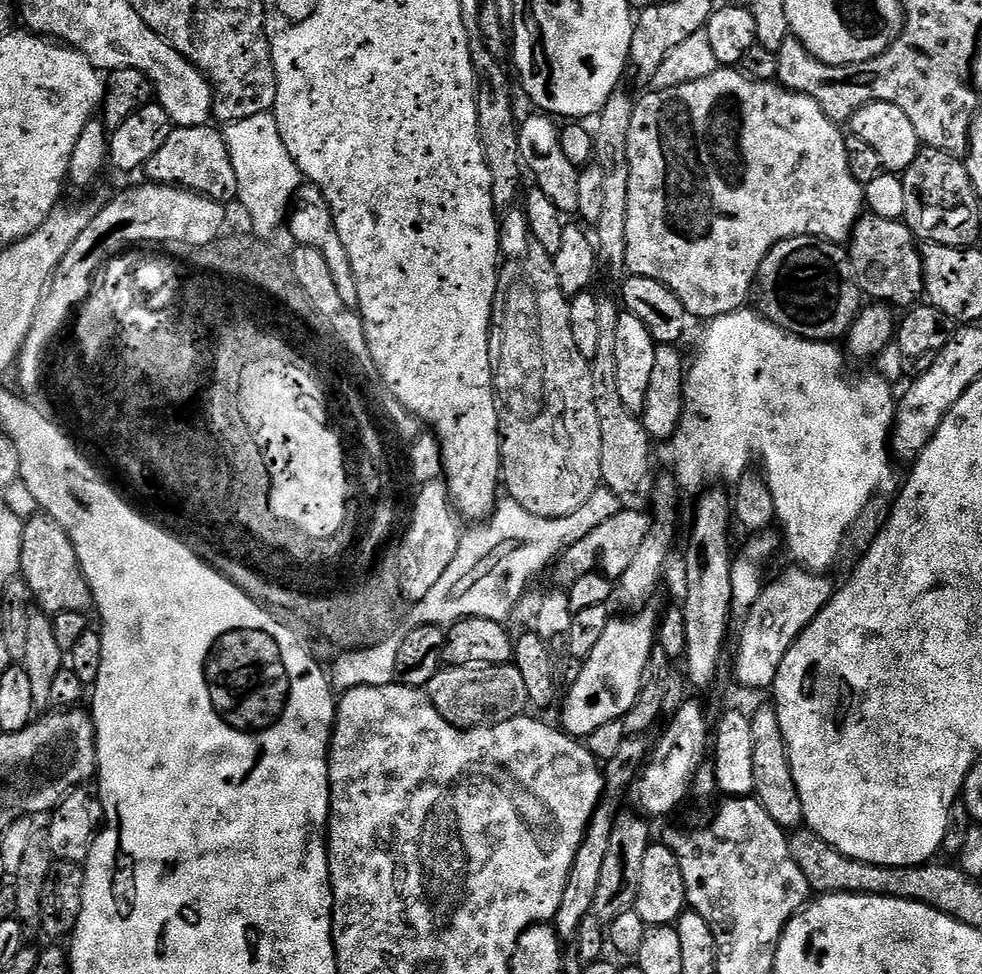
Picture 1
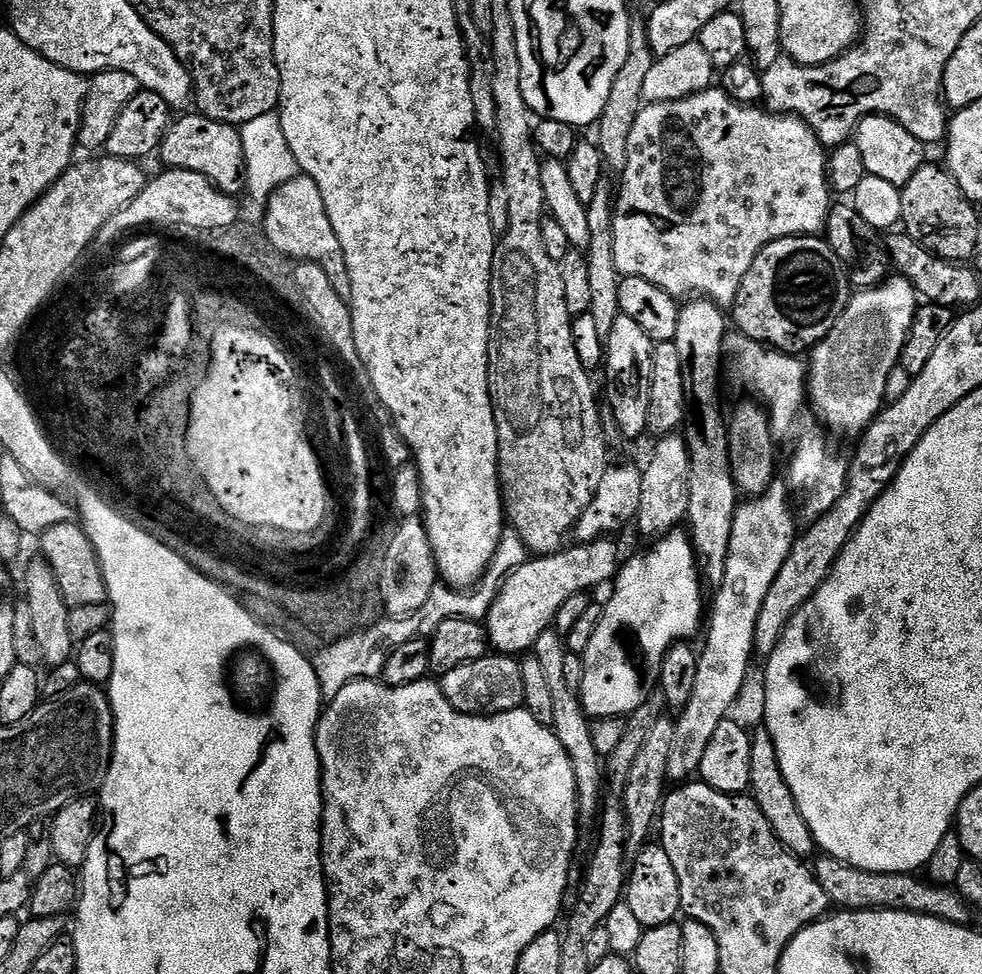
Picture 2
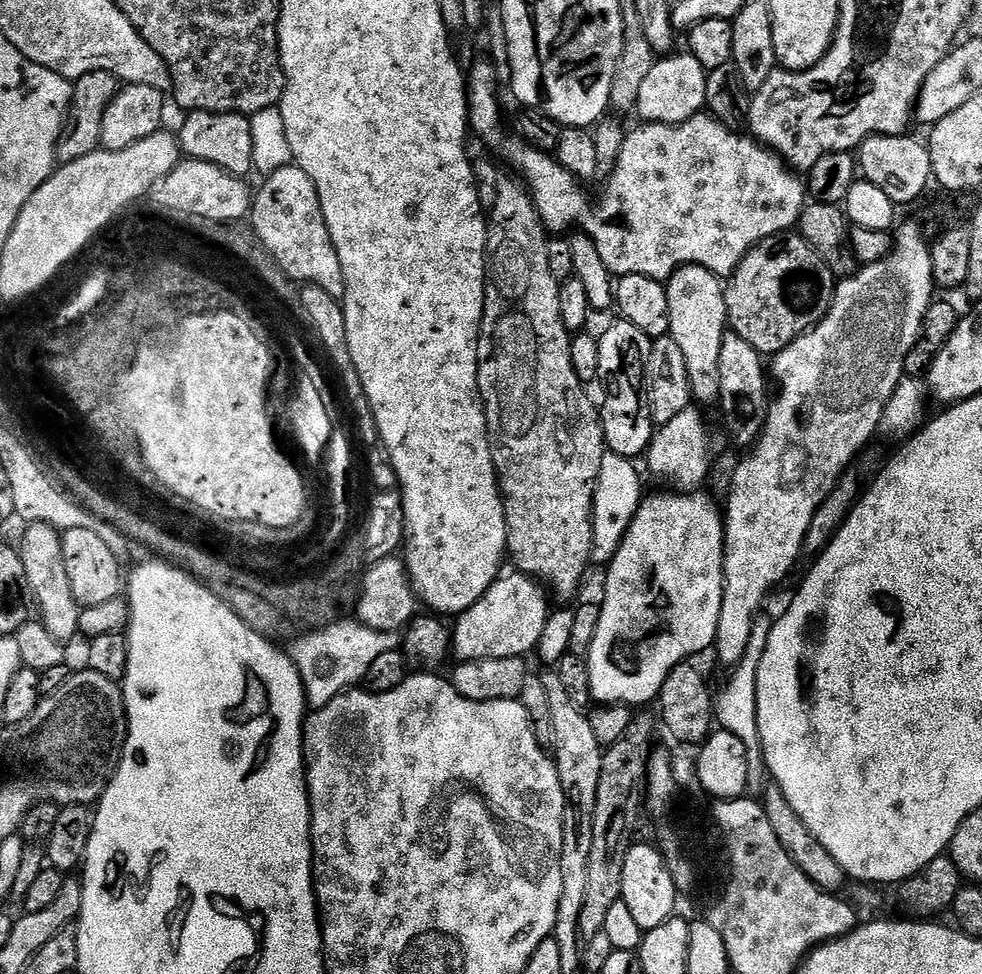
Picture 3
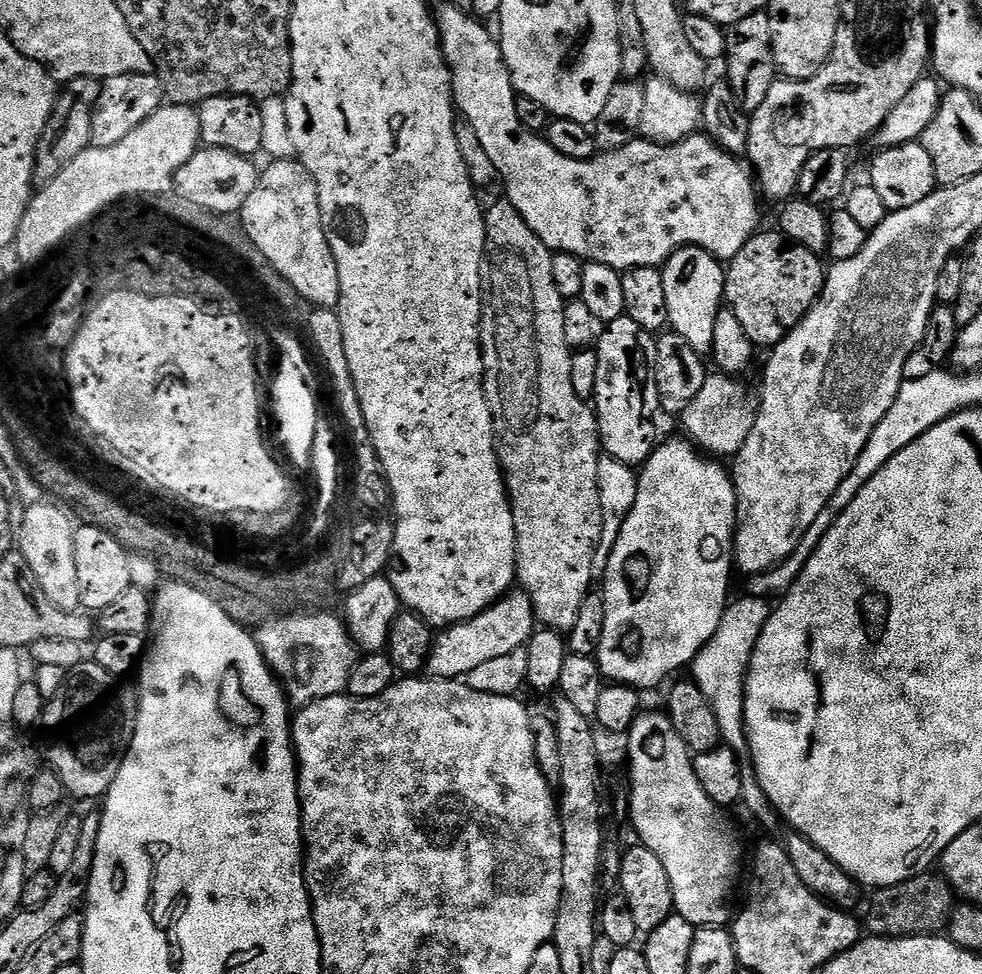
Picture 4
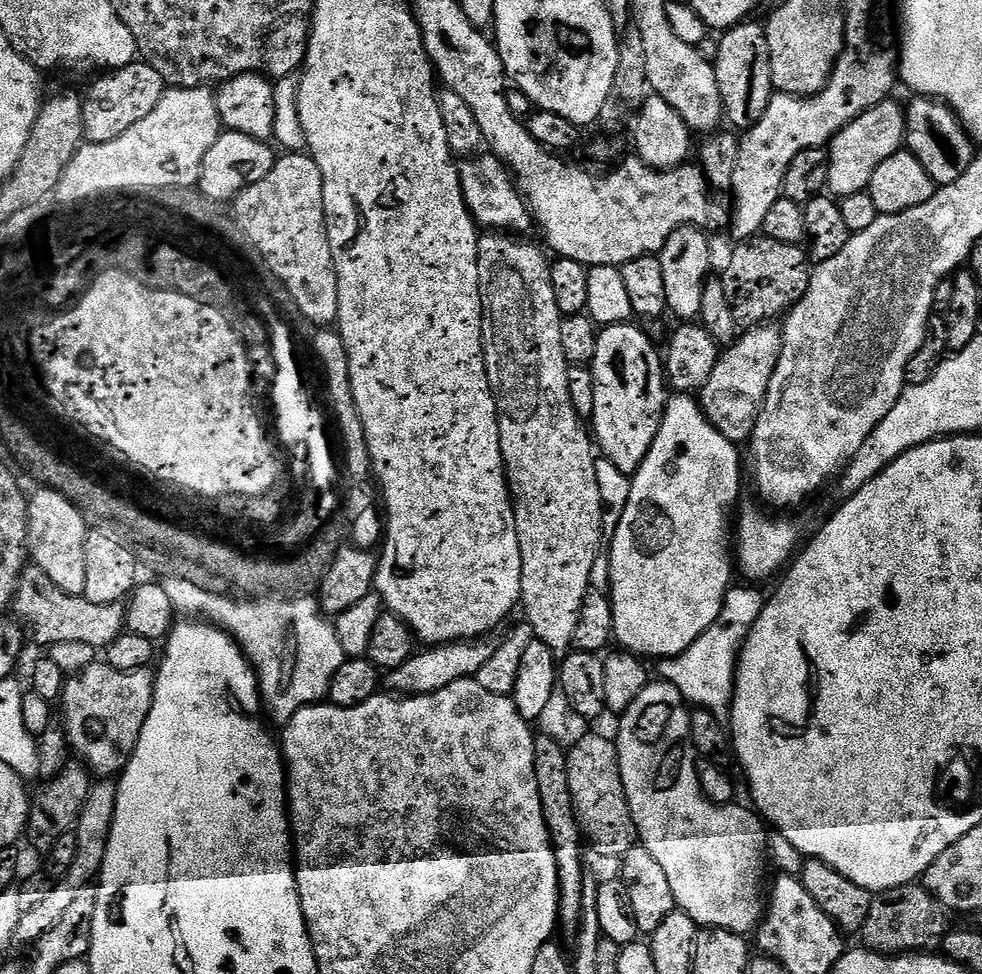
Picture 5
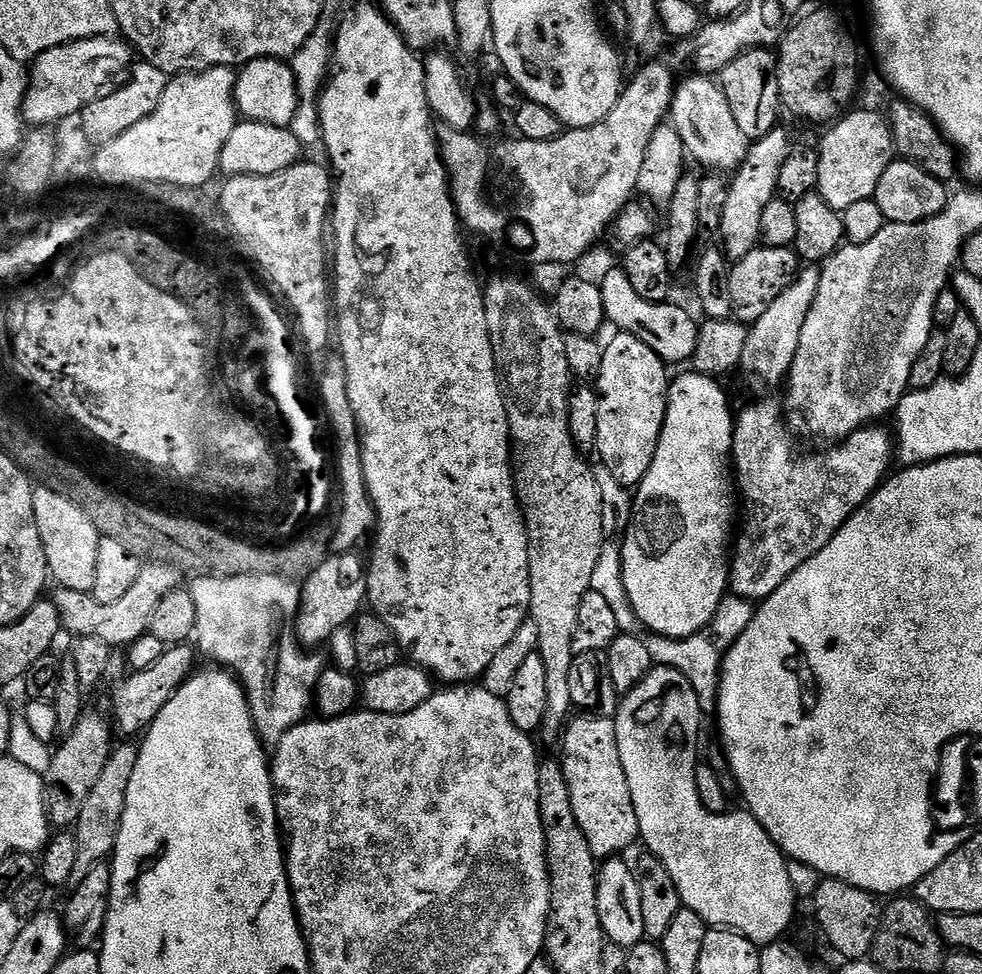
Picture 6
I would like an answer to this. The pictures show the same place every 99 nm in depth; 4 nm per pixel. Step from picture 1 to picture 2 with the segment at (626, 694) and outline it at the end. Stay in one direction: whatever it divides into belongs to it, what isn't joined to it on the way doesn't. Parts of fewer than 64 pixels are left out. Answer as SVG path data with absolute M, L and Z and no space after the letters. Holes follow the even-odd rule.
M673 530L659 537L655 541L656 544L649 552L640 552L637 556L632 556L621 563L614 583L611 585L613 596L606 600L604 604L604 613L598 622L598 630L594 630L594 638L590 638L590 646L583 652L584 658L584 677L582 678L582 686L578 693L580 703L584 705L584 712L589 718L599 718L602 716L618 716L621 718L631 717L633 712L638 711L644 703L649 699L648 692L644 687L647 684L655 685L660 679L660 667L663 664L663 659L666 658L667 651L670 650L672 644L677 641L691 641L691 636L696 631L701 631L702 621L706 616L706 600L704 604L705 587L702 585L702 577L700 569L696 566L696 551L692 549L692 541L689 533L684 530Z

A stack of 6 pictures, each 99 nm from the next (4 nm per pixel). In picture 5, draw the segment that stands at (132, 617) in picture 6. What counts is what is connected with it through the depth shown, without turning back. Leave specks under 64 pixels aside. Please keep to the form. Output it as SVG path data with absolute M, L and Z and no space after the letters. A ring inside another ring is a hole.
M25 567L16 587L14 612L21 625L40 644L82 642L97 650L106 650L126 628L126 608L123 603L99 604L90 602L84 595L66 594L41 568Z

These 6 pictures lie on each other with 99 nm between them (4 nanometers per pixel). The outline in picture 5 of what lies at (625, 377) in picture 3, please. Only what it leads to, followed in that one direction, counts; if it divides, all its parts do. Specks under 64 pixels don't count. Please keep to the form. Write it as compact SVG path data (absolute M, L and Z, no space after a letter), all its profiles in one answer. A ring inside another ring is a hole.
M625 322L601 327L598 350L590 365L594 378L594 414L590 417L590 428L595 443L603 459L614 462L630 478L642 466L646 454L650 454L650 446L654 446L666 403L666 373L661 353L656 353L651 338L634 325Z

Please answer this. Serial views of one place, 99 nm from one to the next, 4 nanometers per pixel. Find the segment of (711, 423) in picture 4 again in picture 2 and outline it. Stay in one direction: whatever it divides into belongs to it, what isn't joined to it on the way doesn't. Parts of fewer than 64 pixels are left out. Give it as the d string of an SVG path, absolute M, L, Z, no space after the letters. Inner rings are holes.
M683 435L661 436L655 444L656 449L653 450L648 465L643 465L642 468L642 502L638 502L638 514L634 521L635 527L640 527L641 534L652 536L651 538L659 538L679 529L685 523L690 502L690 462Z

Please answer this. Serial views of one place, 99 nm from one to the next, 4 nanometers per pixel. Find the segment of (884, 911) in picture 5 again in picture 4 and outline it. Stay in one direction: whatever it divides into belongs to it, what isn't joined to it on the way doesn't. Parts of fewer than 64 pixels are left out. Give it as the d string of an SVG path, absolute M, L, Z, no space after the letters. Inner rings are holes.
M934 872L920 873L906 882L879 888L872 896L866 918L864 917L865 929L871 937L878 936L888 939L935 935L943 931L947 927L954 904L954 893L948 881Z

